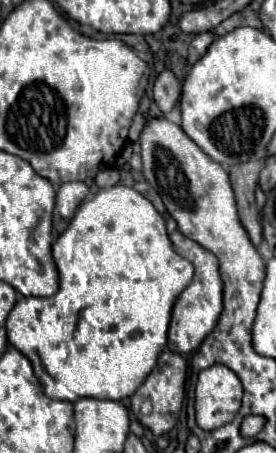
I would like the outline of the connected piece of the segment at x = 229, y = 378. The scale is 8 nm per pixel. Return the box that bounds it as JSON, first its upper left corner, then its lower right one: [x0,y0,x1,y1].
[195,366,243,428]

